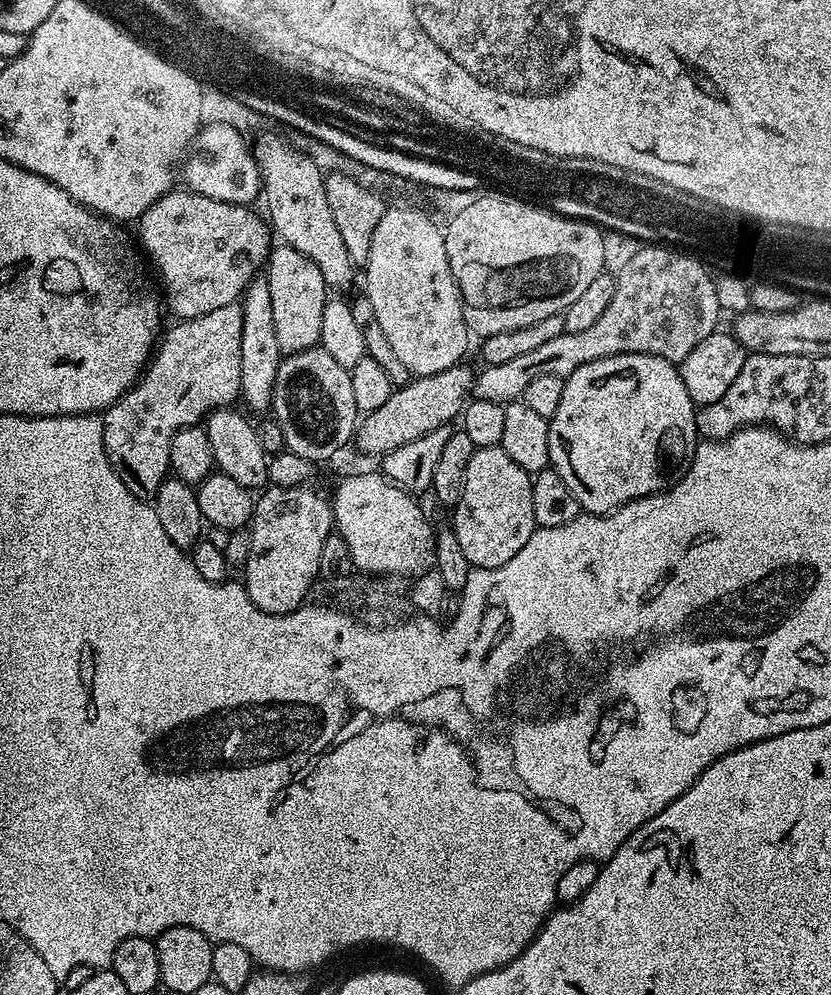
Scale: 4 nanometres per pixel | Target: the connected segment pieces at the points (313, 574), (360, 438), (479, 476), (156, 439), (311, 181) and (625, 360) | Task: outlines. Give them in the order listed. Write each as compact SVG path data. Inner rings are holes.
M273 485L253 505L250 558L242 569L242 583L250 594L250 602L266 614L285 616L287 612L295 612L309 599L308 591L320 575L318 562L334 521L329 495L313 486Z
M461 362L438 374L417 376L397 387L380 409L367 413L359 421L354 445L368 456L383 458L390 450L398 450L398 446L406 446L406 442L414 442L414 438L422 438L422 434L438 430L438 426L451 425L452 419L463 413L465 404L472 396L474 372L466 365Z
M478 448L470 458L470 466L466 466L466 486L462 486L462 498L456 503L451 516L451 528L472 568L502 566L510 562L510 558L514 558L514 554L518 554L522 546L526 546L530 534L537 527L534 518L532 476L522 470L522 466L518 466L518 462L514 462L514 458L510 458L510 454L506 454L503 448Z
M239 303L230 306L218 306L218 310L210 310L210 314L202 314L193 320L182 320L173 323L173 328L168 333L165 331L159 337L158 343L142 373L142 378L136 381L136 385L122 398L118 398L109 408L105 408L102 413L104 422L104 445L106 446L106 458L110 458L110 466L118 474L118 478L140 500L151 501L156 495L158 486L162 486L164 480L170 476L170 442L174 434L183 428L191 428L199 425L207 417L209 412L215 412L217 408L226 408L237 403L240 394L240 383L242 382L242 310Z
M264 132L250 144L252 156L256 160L256 165L260 171L260 182L262 185L262 201L268 207L266 219L271 231L283 243L289 244L298 254L304 254L322 270L322 278L333 289L348 288L352 284L352 271L354 265L350 254L346 254L346 245L342 242L342 237L338 234L338 226L334 222L334 217L330 215L330 206L326 203L326 190L324 189L325 173L320 172L320 168L304 152L299 152L288 140L283 140L276 132Z
M618 354L586 362L565 379L562 402L548 421L549 465L562 474L562 482L570 486L585 513L606 516L632 500L667 492L690 470L698 443L697 411L673 361L650 354Z

